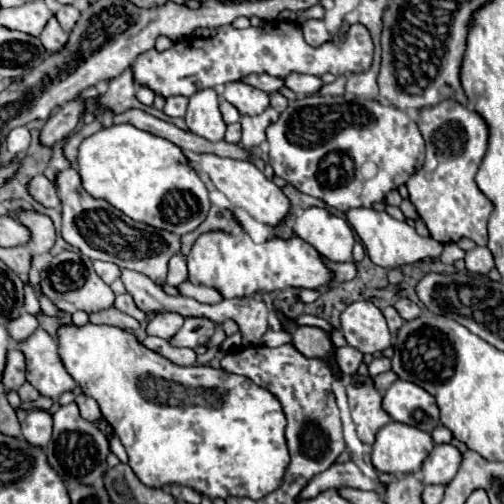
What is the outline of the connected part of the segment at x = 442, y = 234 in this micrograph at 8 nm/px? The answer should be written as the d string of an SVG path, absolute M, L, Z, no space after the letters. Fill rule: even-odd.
M441 101L433 109L421 109L419 129L427 145L427 159L409 181L409 199L427 225L431 237L443 245L467 237L477 245L487 245L487 221L493 211L491 201L477 189L475 173L487 149L487 125L467 107L455 101Z

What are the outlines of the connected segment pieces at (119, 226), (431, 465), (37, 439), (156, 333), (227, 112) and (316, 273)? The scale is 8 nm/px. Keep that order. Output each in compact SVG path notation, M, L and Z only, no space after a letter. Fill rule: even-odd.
M65 169L57 175L57 191L59 199L63 203L63 239L77 247L81 253L85 253L89 259L101 259L111 261L119 267L139 271L147 277L151 277L155 283L163 283L167 275L167 261L171 255L179 253L179 237L153 229L149 225L139 223L139 229L127 225L123 219L123 213L113 209L107 201L97 201L81 189L79 173L75 169Z
M435 445L433 451L423 461L421 473L423 485L447 485L461 463L461 453L453 445Z
M33 409L27 413L25 421L21 423L21 433L31 445L43 449L51 439L51 425L53 425L53 419L47 411Z
M159 313L159 315L153 315L149 319L147 335L171 341L177 335L177 331L181 329L181 325L183 325L181 315L177 315L177 313Z
M223 97L219 99L219 109L221 109L221 115L223 115L223 121L225 121L225 123L235 123L235 121L239 121L237 109L235 109L229 101L225 101Z
M221 229L205 231L195 239L191 253L187 255L187 269L191 283L213 287L223 295L223 299L283 291L285 287L319 289L333 277L323 265L319 253L307 241L301 241L301 237L273 237L263 245L255 245L245 231L231 235Z

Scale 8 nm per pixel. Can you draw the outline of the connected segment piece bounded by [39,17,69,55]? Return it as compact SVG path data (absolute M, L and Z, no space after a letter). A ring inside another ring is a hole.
M51 17L51 19L49 19L49 25L43 29L43 33L41 33L39 39L41 39L45 51L47 51L49 55L53 55L53 53L59 53L59 51L67 45L69 35L57 25L57 19Z

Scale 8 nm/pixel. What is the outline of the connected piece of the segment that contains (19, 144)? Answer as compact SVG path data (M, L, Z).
M15 127L9 135L7 135L7 149L9 153L25 153L29 149L31 143L31 135L27 131L27 127Z

